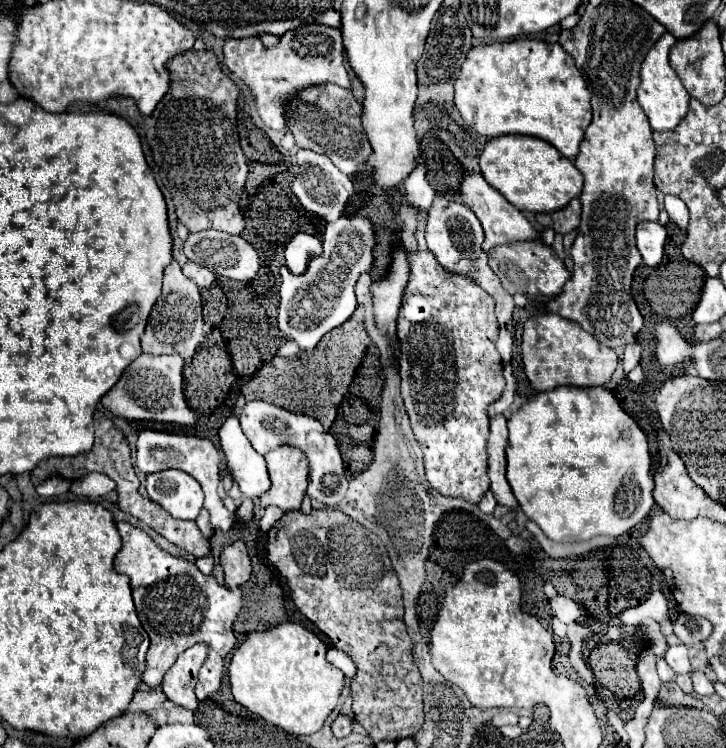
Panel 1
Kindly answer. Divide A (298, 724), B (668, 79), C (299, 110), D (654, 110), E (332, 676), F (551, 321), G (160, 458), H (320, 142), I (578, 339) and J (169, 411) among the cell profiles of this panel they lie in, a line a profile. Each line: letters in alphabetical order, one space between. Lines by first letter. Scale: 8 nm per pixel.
A E
B D
C H
F I
G
J

